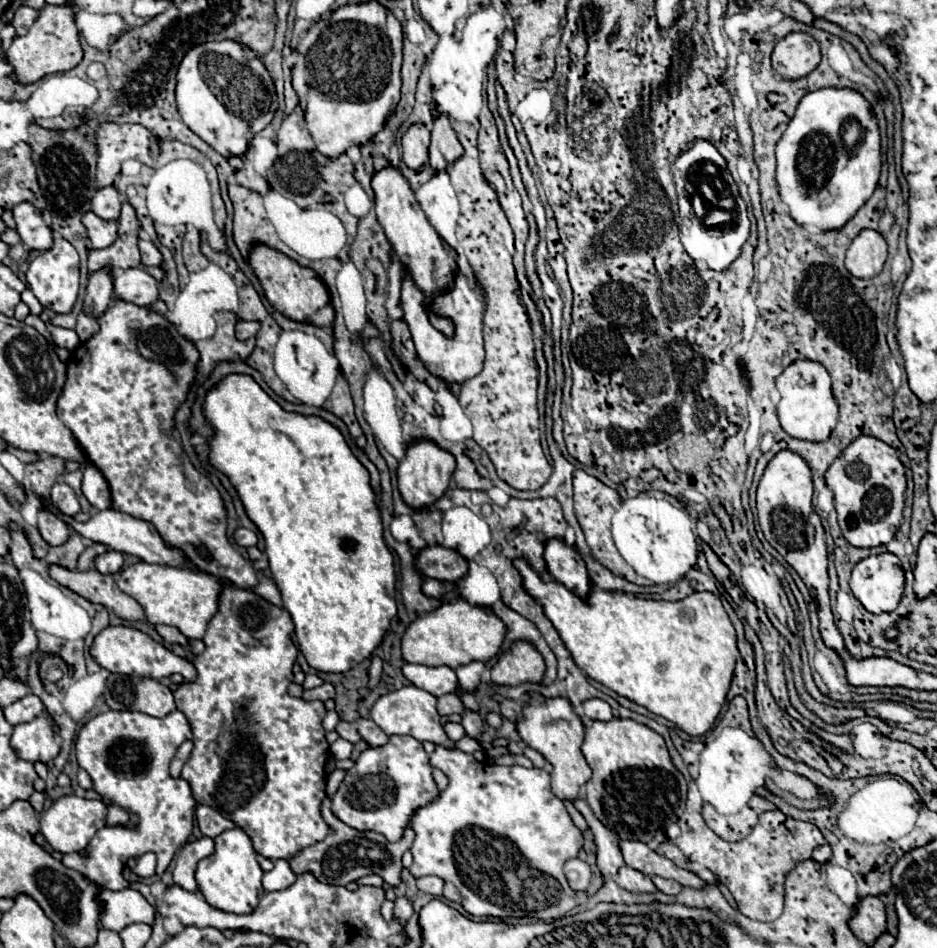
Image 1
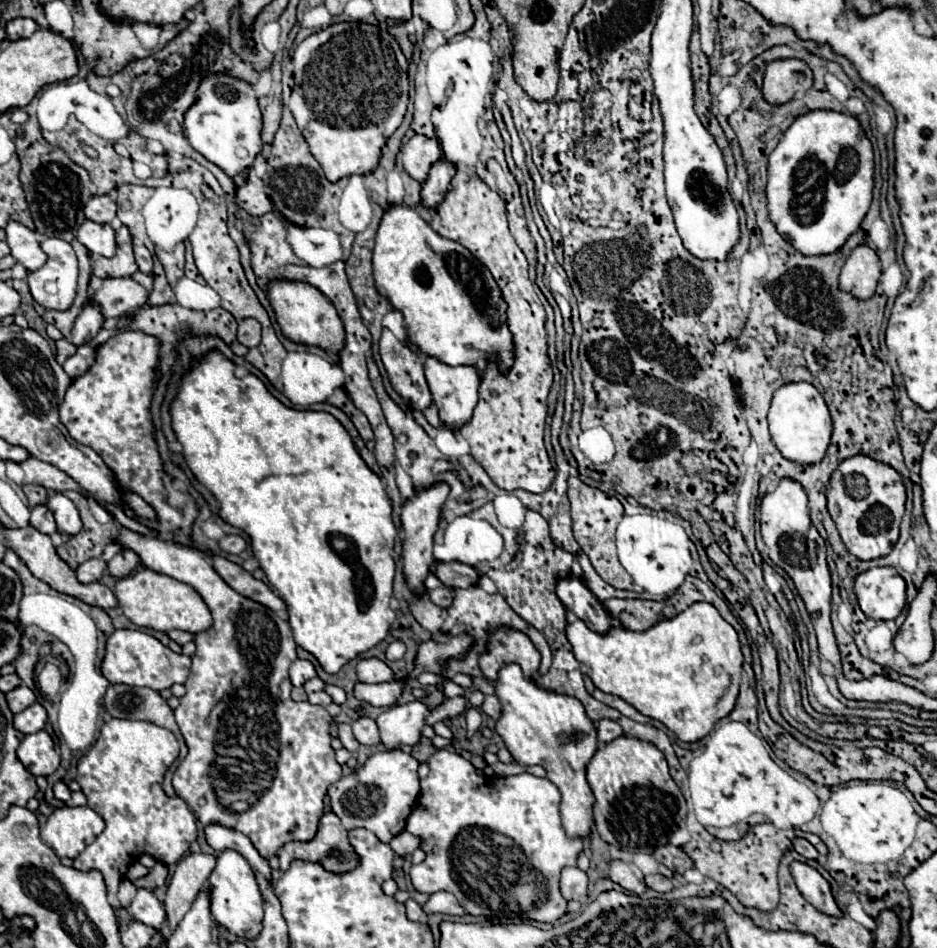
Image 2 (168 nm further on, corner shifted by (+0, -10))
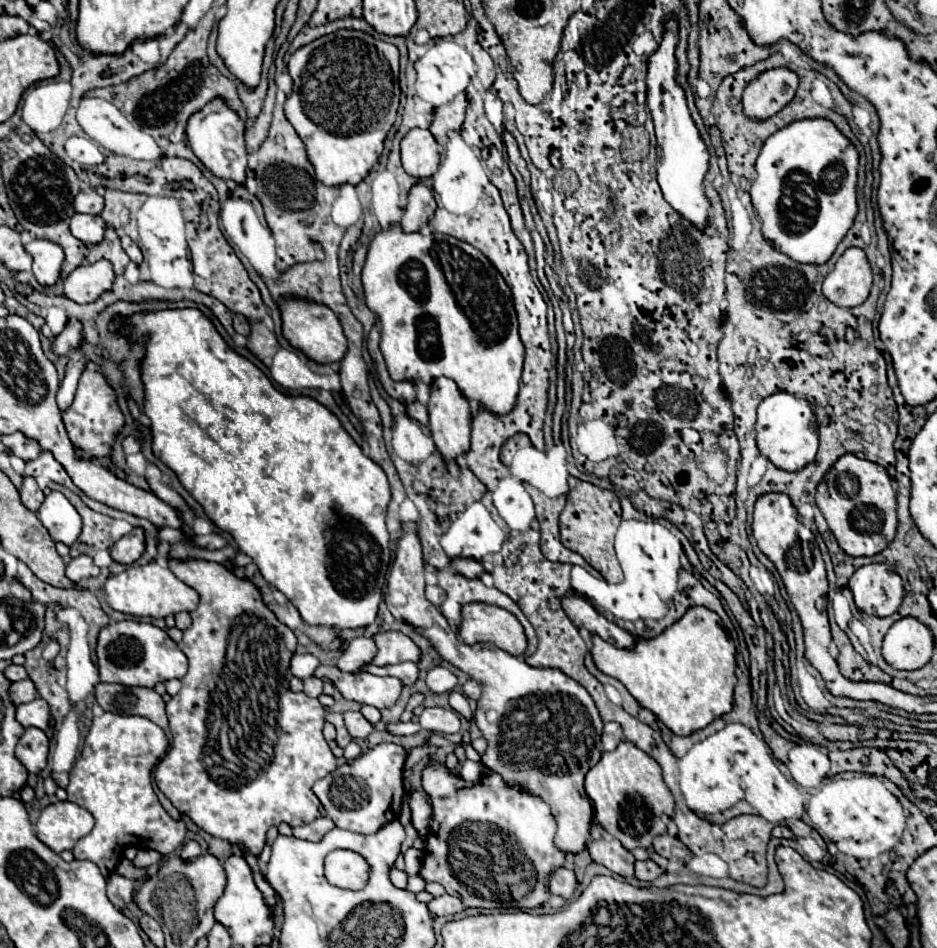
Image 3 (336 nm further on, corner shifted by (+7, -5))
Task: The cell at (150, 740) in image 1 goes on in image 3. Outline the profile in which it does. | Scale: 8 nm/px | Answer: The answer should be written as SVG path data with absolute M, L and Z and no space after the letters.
M104 713L92 721L82 755L74 763L66 787L68 801L88 809L96 819L94 829L76 843L76 859L96 863L102 875L108 877L124 857L124 849L130 845L170 855L184 843L184 821L172 819L152 789L152 769L164 757L166 749L168 739L164 731L144 717Z

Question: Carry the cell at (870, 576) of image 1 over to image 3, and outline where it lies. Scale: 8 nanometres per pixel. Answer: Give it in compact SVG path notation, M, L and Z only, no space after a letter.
M884 563L860 567L850 577L850 591L854 595L856 607L876 617L892 615L904 597L900 575Z

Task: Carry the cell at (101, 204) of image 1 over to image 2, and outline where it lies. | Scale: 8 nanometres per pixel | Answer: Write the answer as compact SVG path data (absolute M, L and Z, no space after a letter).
M93 196L85 206L85 216L93 222L107 224L115 218L117 204L109 196Z

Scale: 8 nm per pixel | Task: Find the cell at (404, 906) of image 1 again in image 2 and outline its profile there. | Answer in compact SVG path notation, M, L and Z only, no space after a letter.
M409 898L409 900L405 902L405 906L407 906L407 918L409 918L409 920L415 920L415 922L425 922L425 920L427 920L421 904L417 904L413 898Z

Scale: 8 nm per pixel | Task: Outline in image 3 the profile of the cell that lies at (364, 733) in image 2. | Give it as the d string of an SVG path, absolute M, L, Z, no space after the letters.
M346 711L344 713L344 723L346 723L346 729L352 737L368 737L372 733L372 725L362 717L360 711Z

